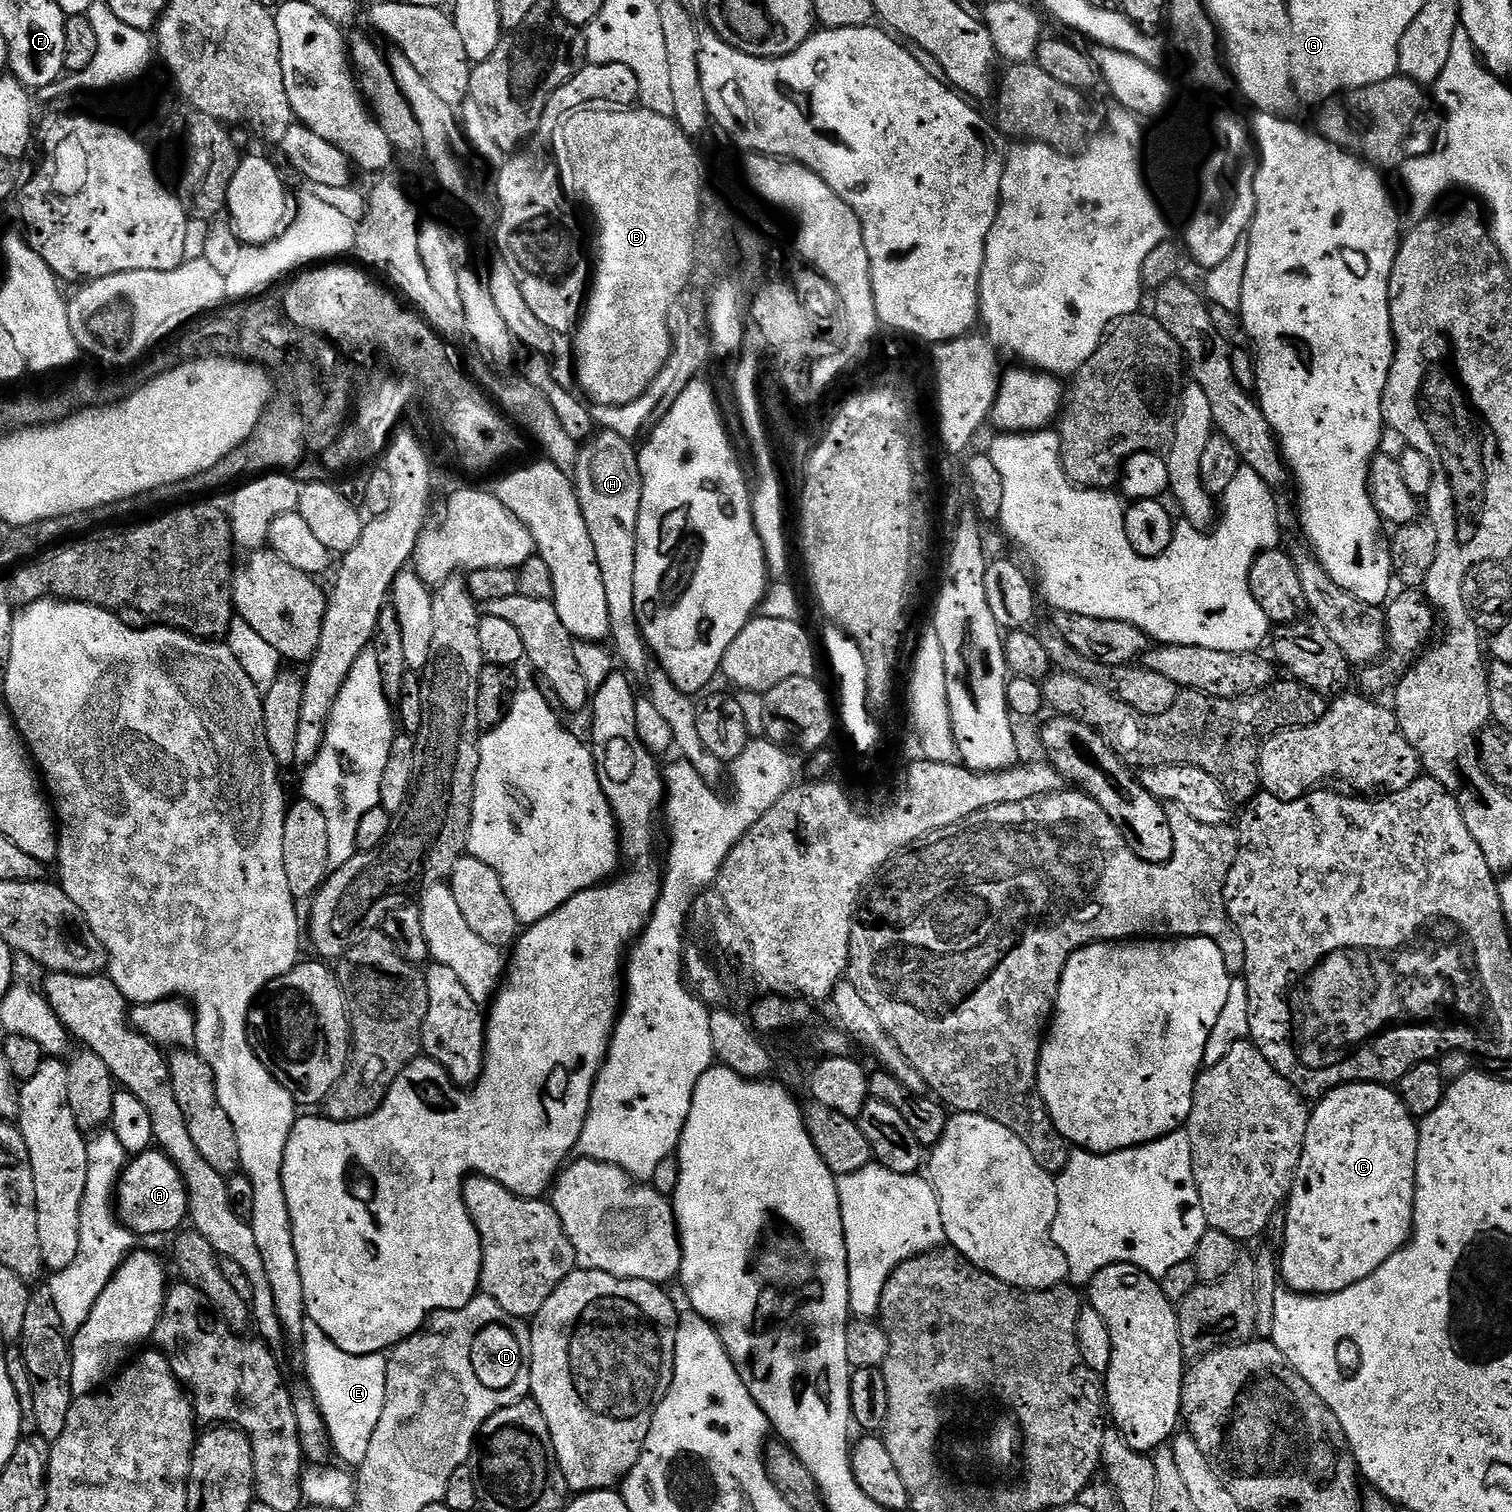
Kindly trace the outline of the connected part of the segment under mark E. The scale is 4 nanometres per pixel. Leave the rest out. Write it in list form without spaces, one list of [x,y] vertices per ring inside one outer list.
[[[310,1319],[304,1321],[302,1347],[308,1386],[328,1426],[328,1440],[332,1443],[335,1459],[340,1459],[337,1461],[344,1466],[358,1466],[366,1462],[370,1438],[374,1438],[378,1418],[382,1418],[382,1410],[386,1406],[388,1356],[346,1354],[346,1350],[334,1346],[334,1342],[322,1334],[318,1322]]]

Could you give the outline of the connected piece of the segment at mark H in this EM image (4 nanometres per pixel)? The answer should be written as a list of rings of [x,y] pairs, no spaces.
[[[597,431],[579,449],[574,481],[582,517],[589,527],[591,541],[594,542],[595,553],[598,556],[599,573],[602,574],[603,585],[606,586],[612,628],[611,647],[619,663],[621,660],[625,664],[623,667],[633,677],[647,677],[650,671],[650,649],[644,640],[634,610],[636,527],[642,502],[642,474],[637,445],[632,445],[626,437],[619,436],[616,432]]]

